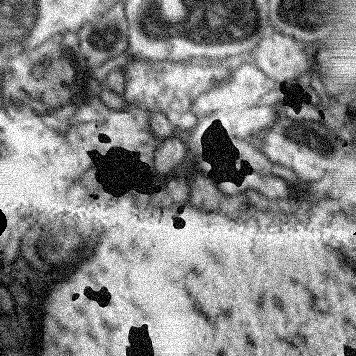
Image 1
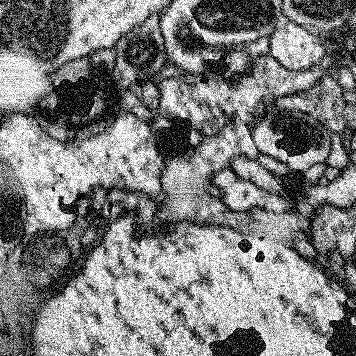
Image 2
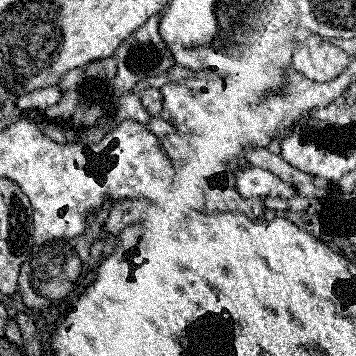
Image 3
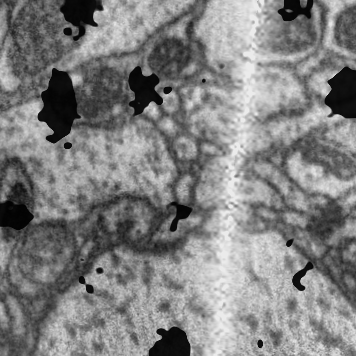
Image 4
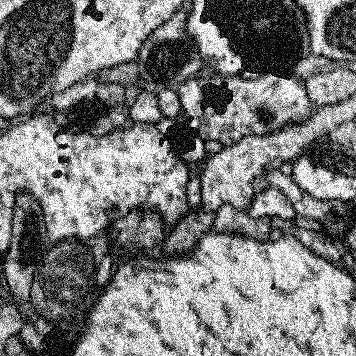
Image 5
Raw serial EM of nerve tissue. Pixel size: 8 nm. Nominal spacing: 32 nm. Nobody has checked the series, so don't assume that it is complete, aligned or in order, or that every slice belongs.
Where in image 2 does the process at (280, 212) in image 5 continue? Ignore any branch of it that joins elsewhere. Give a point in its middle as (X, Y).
(239, 194)

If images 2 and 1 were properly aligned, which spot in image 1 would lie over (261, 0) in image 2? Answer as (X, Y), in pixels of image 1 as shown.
(246, 13)

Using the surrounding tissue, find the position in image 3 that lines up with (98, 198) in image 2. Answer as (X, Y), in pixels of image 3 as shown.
(105, 204)

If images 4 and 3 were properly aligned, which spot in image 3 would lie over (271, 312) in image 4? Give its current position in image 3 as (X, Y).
(293, 301)

